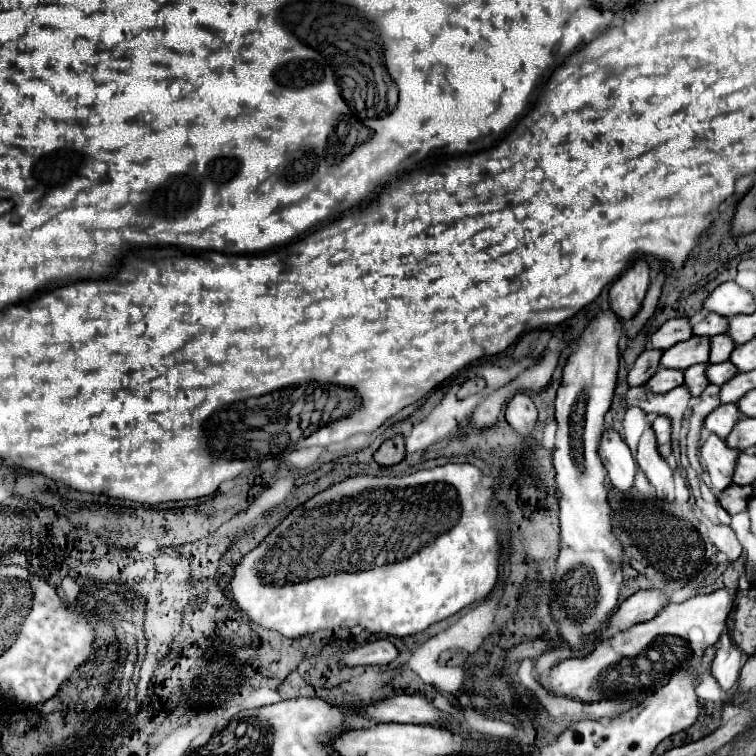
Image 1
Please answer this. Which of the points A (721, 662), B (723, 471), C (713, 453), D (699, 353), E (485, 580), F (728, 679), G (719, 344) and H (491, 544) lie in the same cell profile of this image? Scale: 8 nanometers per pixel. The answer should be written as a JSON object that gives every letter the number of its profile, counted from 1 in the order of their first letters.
{"A":1,"B":2,"C":2,"D":3,"E":4,"F":1,"G":5,"H":4}

